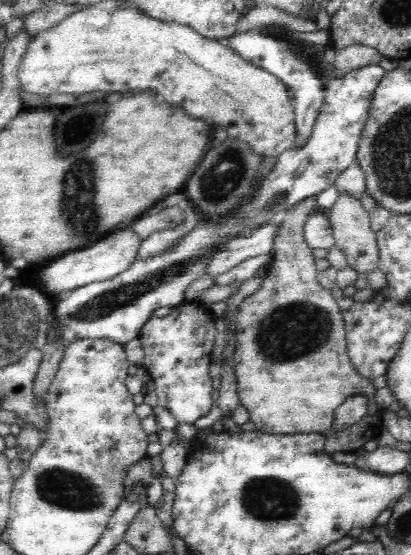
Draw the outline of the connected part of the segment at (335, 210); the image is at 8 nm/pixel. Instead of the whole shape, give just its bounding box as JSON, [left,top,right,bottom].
[326,191,380,276]

